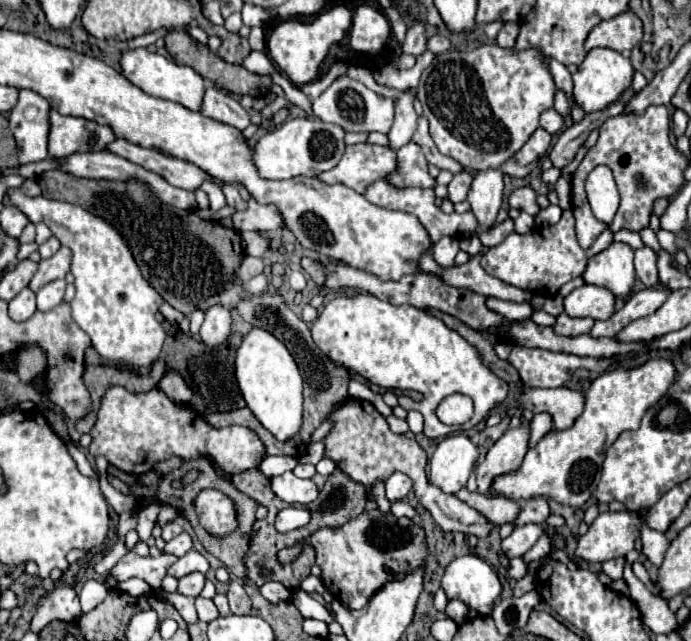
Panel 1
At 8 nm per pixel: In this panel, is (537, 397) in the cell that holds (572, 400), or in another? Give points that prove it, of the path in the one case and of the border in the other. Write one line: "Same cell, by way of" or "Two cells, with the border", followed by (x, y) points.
Same cell, by way of (555, 397)

